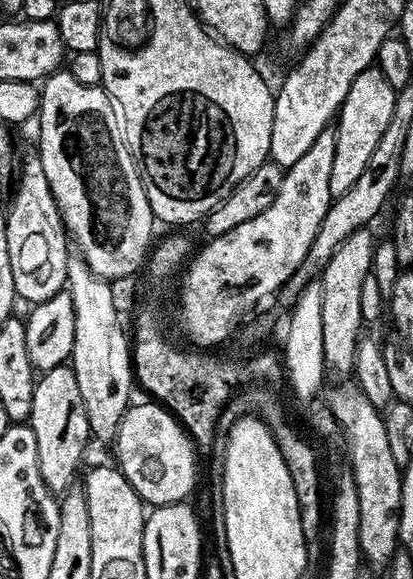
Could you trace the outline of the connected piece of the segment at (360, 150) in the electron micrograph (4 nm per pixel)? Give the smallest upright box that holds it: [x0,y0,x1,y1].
[329,68,396,199]

